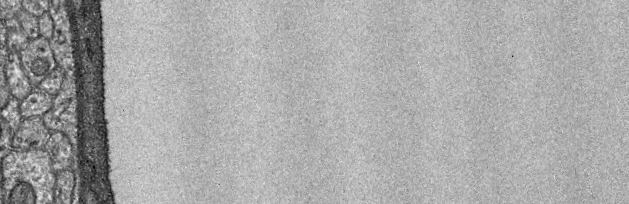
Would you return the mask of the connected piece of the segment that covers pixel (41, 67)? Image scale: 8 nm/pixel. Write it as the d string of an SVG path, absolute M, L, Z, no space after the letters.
M41 36L30 40L19 55L33 87L37 87L57 67L49 40Z

